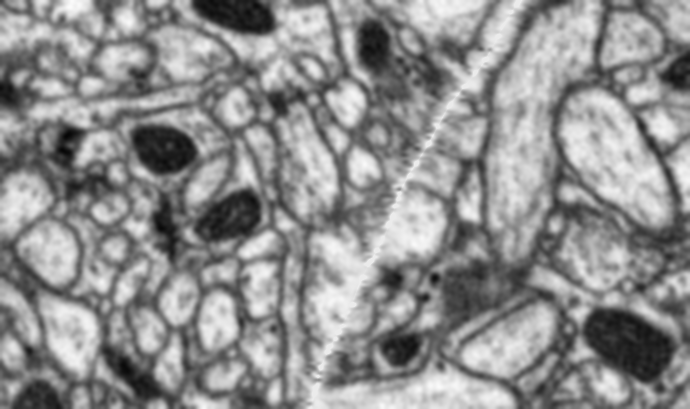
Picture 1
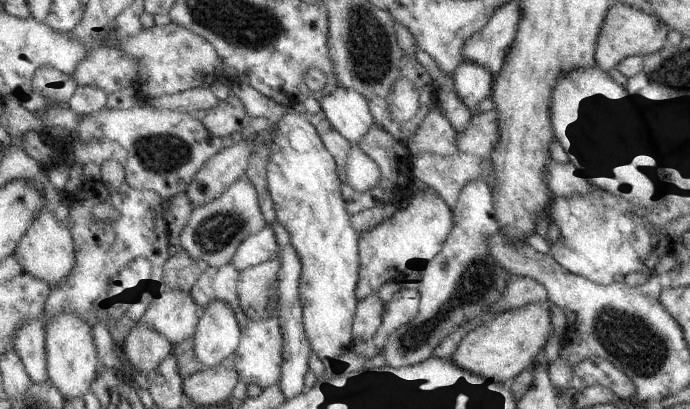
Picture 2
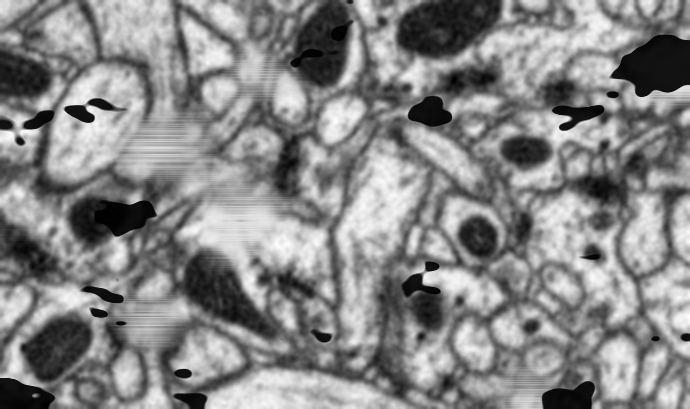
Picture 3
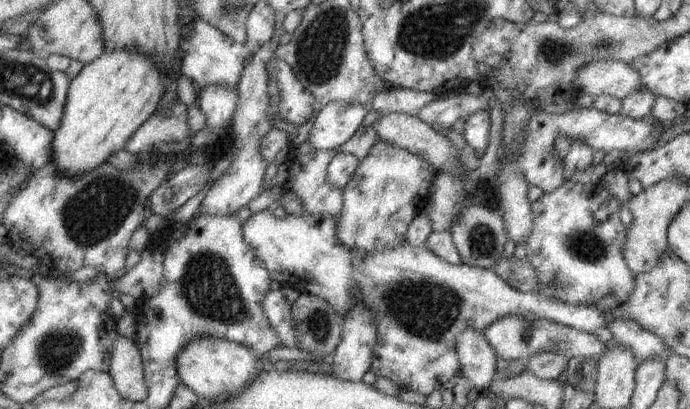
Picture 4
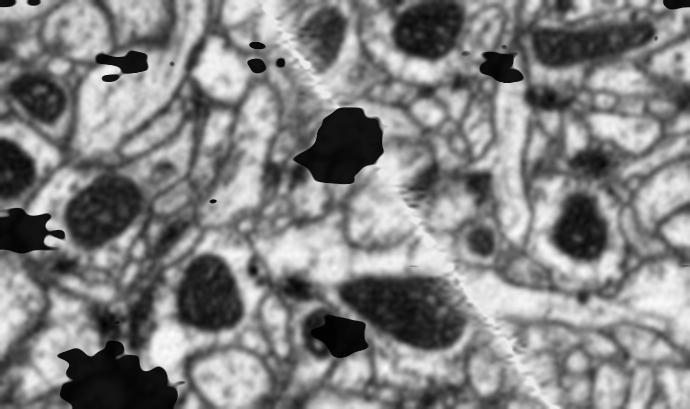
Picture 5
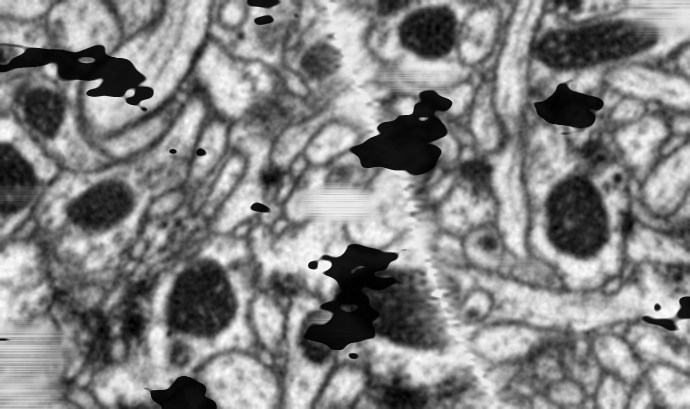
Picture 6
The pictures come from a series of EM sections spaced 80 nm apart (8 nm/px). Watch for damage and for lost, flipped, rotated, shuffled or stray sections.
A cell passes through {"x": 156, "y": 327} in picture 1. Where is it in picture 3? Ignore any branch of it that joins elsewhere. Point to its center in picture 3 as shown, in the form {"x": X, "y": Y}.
{"x": 542, "y": 359}

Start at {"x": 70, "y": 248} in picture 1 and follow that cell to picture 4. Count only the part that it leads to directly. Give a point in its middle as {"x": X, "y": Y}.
{"x": 652, "y": 211}

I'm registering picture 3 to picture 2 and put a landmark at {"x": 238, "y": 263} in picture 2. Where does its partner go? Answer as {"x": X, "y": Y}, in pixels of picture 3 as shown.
{"x": 451, "y": 263}

